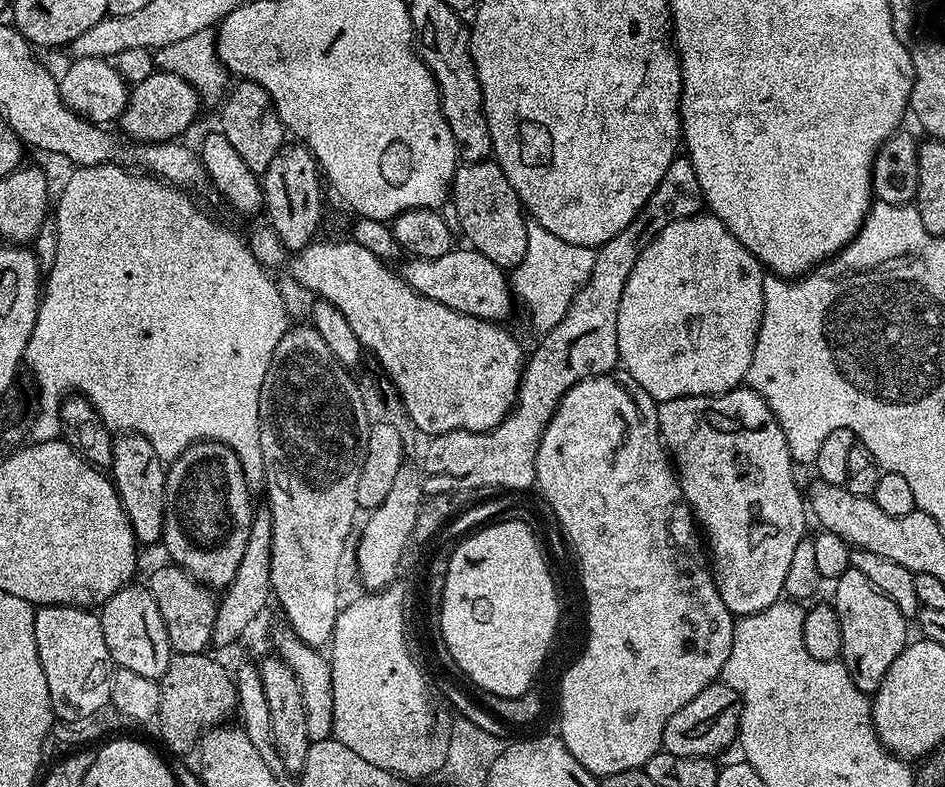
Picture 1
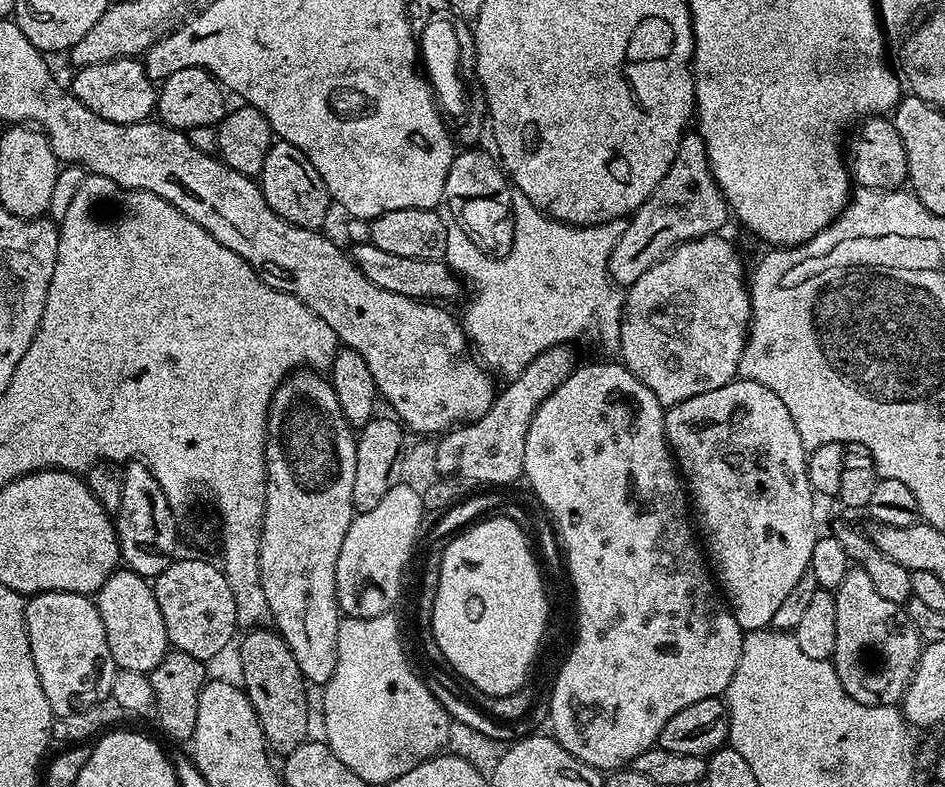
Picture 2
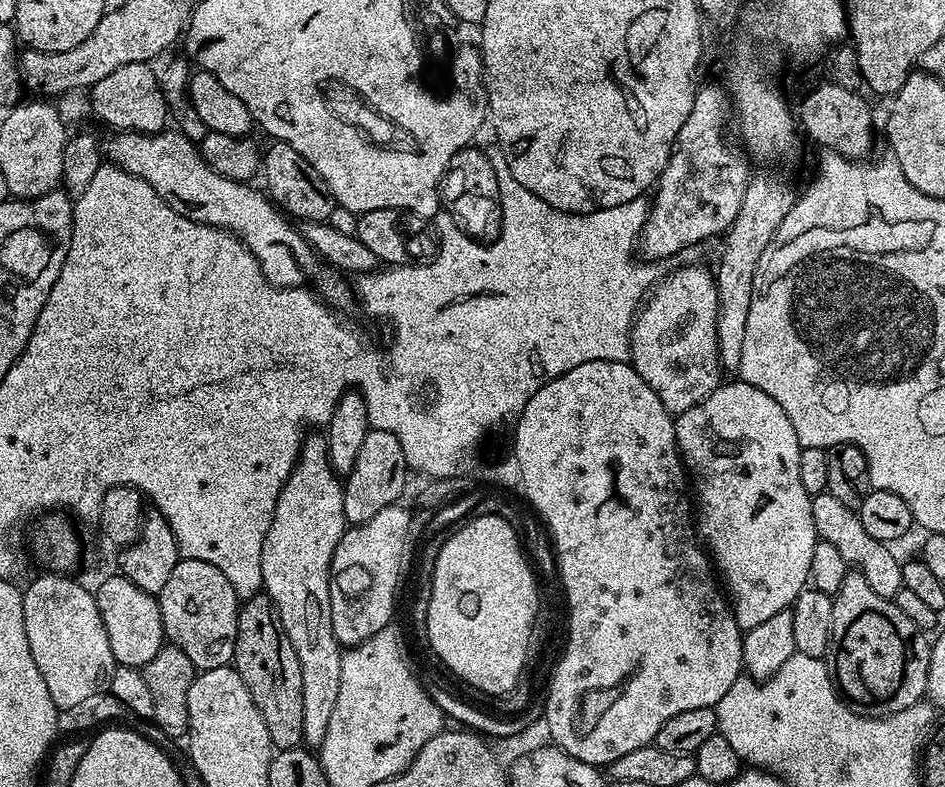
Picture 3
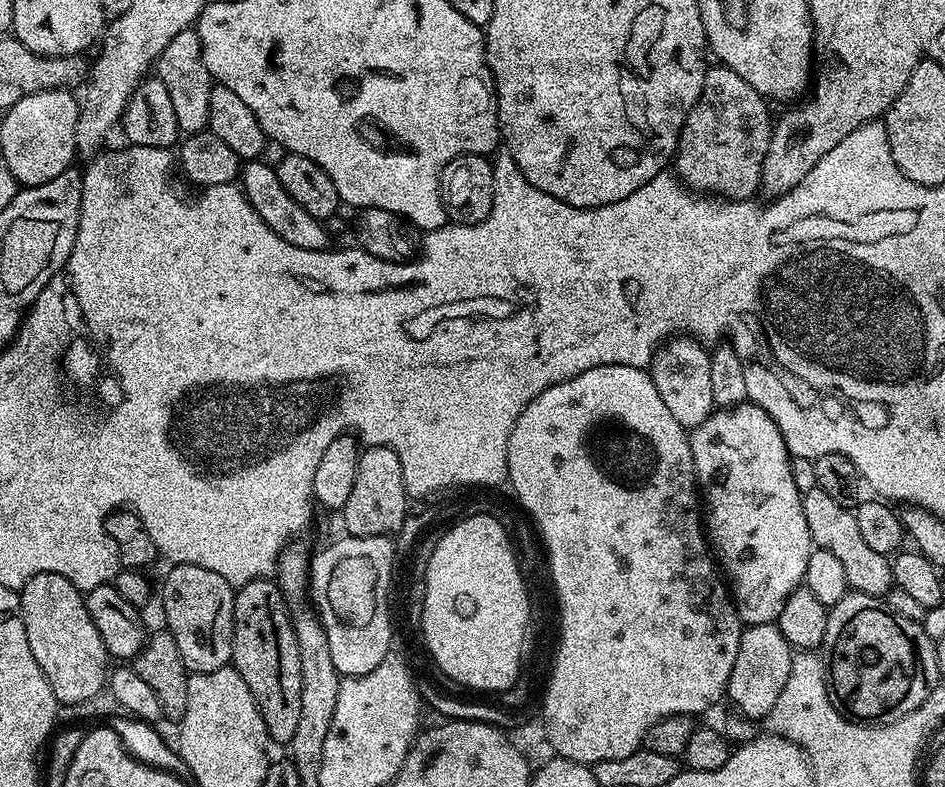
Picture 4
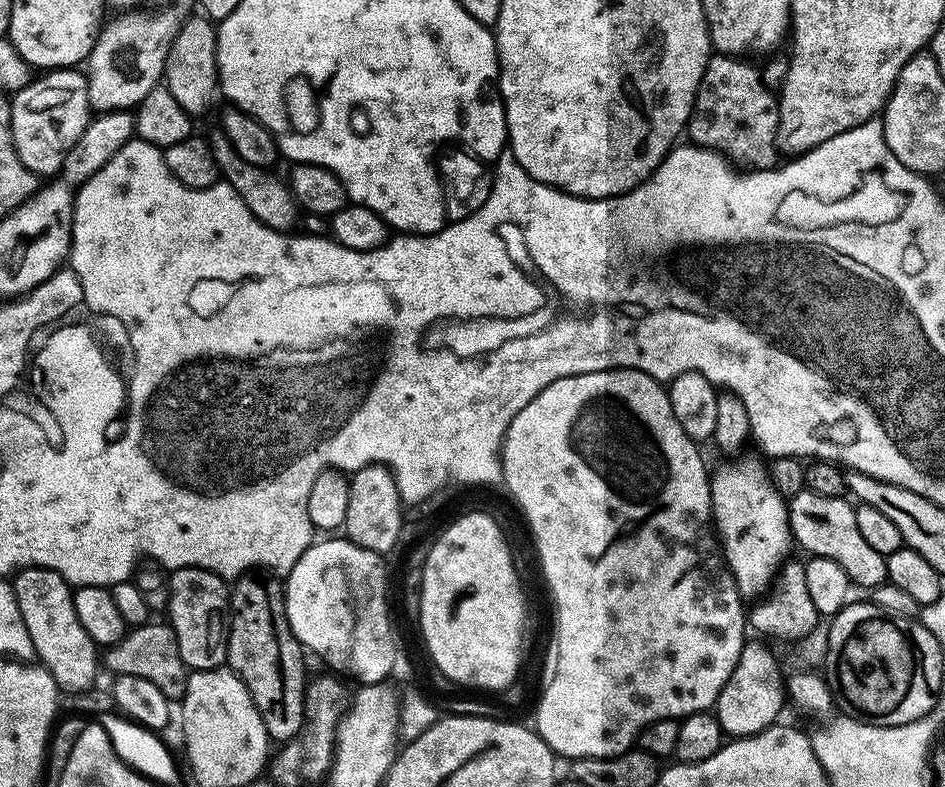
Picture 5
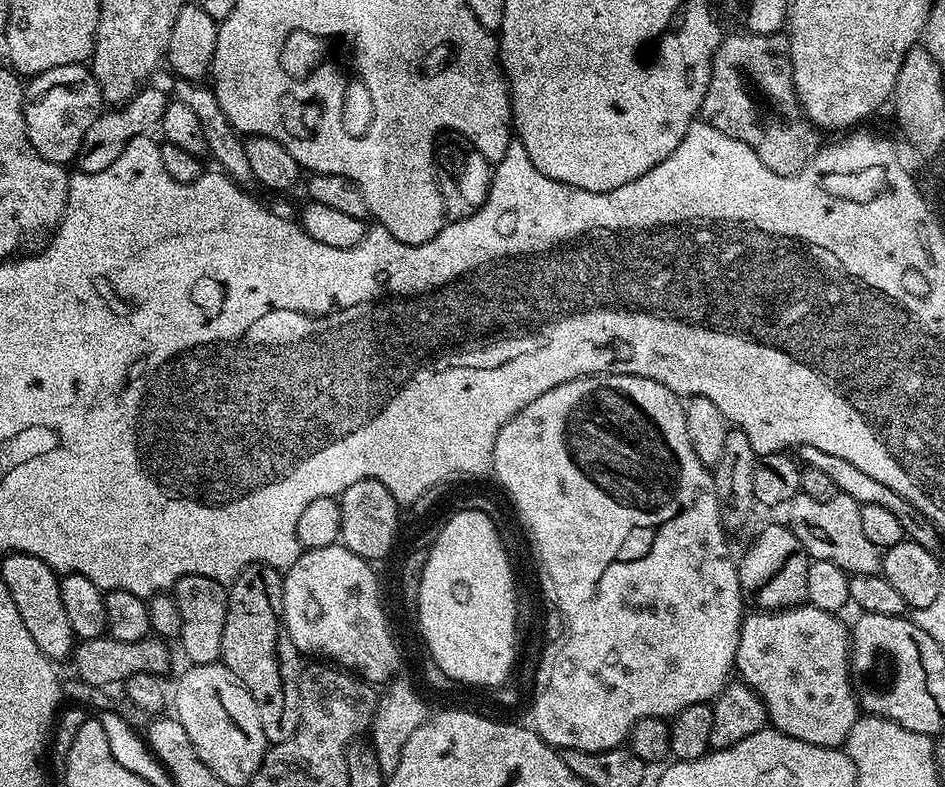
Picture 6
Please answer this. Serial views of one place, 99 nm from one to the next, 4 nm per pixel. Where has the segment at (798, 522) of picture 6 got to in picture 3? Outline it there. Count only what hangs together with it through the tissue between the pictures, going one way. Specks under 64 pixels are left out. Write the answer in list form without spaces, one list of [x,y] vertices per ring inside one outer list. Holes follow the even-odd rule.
[[[827,491],[812,497],[812,513],[817,537],[830,542],[830,546],[835,546],[841,552],[842,558],[846,558],[848,565],[860,572],[866,582],[870,582],[870,590],[874,590],[874,594],[895,601],[900,589],[904,587],[901,561],[896,560],[895,554],[888,549],[891,547],[885,541],[875,540],[870,538],[870,534],[866,534],[859,511],[846,506],[846,502],[838,502],[838,498],[834,498],[834,494]]]

